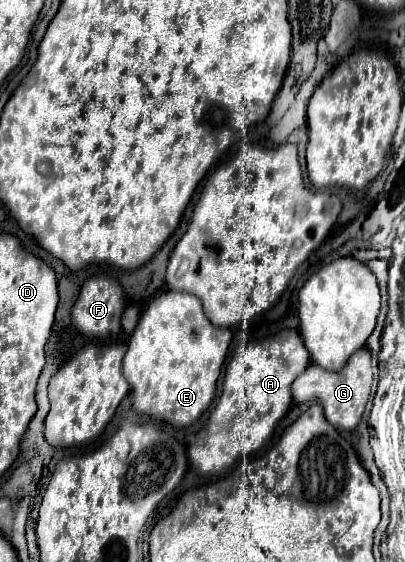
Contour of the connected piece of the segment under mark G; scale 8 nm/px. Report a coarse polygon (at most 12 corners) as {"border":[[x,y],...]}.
{"border":[[361,348],[339,372],[309,364],[295,404],[317,400],[337,430],[357,428],[373,382]]}

